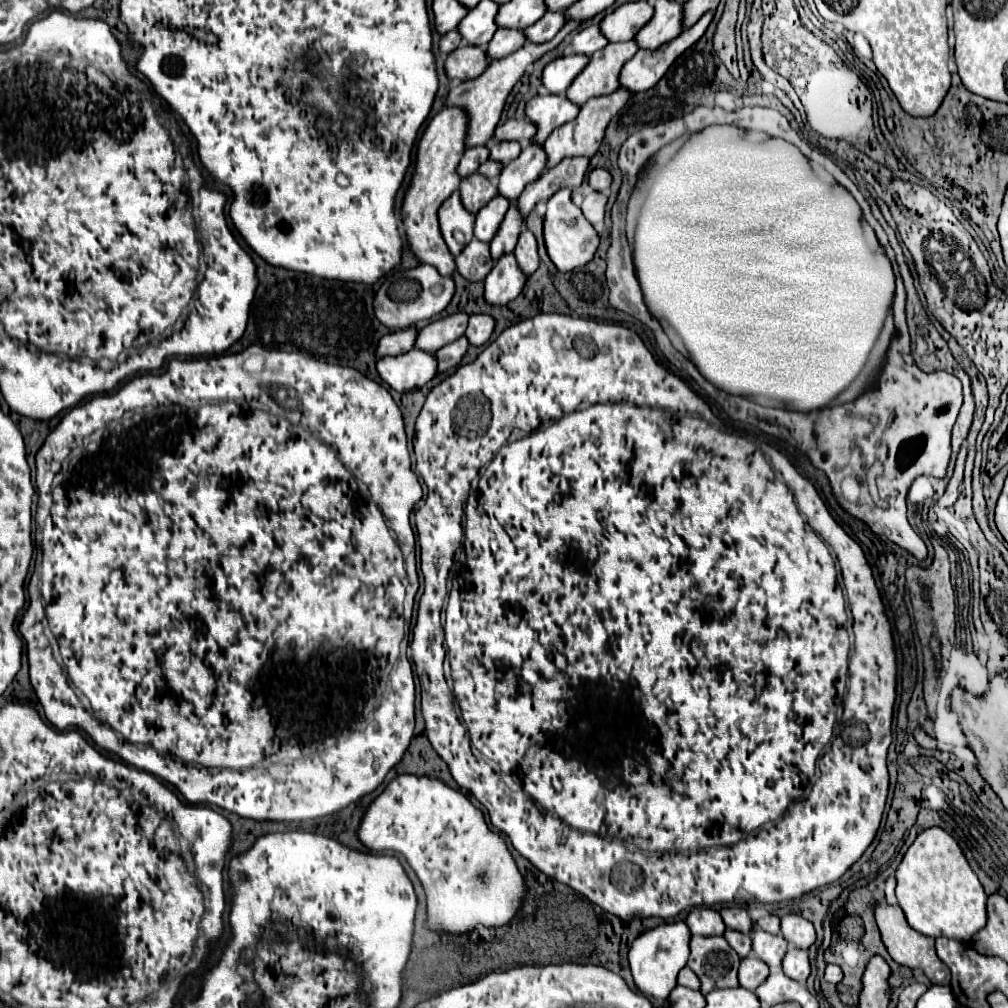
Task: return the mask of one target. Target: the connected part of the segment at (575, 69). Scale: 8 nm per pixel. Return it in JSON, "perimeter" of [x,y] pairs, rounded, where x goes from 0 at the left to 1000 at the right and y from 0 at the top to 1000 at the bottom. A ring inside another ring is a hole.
{"perimeter":[[[565,54],[565,56],[554,56],[550,58],[538,71],[538,83],[548,91],[560,95],[563,85],[569,81],[569,77],[583,65],[583,56],[579,54]]]}

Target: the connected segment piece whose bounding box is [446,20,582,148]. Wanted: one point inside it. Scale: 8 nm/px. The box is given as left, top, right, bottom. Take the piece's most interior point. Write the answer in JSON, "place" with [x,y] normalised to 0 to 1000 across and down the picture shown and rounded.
{"place":[480,97]}

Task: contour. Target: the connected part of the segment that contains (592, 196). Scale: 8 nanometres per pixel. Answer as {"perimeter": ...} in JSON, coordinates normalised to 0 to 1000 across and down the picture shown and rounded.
{"perimeter":[[[583,190],[583,194],[579,196],[579,200],[575,202],[575,206],[579,208],[579,214],[583,216],[583,220],[587,220],[587,224],[597,230],[599,228],[599,212],[601,212],[601,200],[603,194],[597,190]]]}

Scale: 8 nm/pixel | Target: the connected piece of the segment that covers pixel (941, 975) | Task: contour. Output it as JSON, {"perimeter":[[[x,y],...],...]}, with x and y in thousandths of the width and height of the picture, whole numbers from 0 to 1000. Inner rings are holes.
{"perimeter":[[[869,899],[869,917],[873,921],[875,935],[887,954],[901,958],[901,960],[915,960],[925,976],[935,976],[935,978],[942,976],[942,962],[929,948],[927,931],[921,931],[921,929],[905,923],[905,919],[901,919],[901,913],[897,911],[897,905],[893,903],[893,899]]]}

